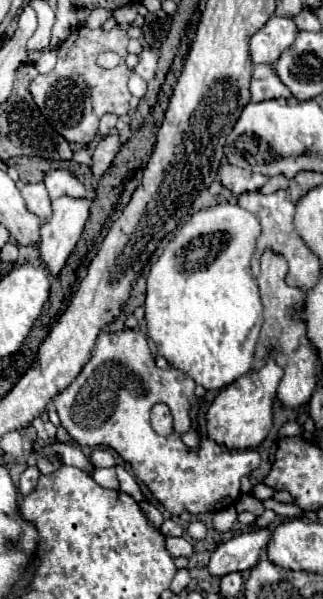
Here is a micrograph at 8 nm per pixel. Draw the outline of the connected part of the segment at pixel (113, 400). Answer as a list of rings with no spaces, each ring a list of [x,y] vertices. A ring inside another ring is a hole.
[[[122,329],[118,333],[100,333],[96,347],[92,351],[90,361],[84,365],[80,375],[54,399],[54,407],[62,421],[62,427],[70,433],[70,437],[88,447],[110,447],[114,449],[134,471],[134,475],[152,491],[154,499],[166,507],[172,515],[180,515],[182,511],[200,515],[200,513],[214,513],[226,507],[232,507],[240,497],[240,479],[260,465],[260,455],[254,449],[246,451],[230,451],[216,441],[200,441],[198,449],[190,449],[184,445],[182,435],[190,431],[192,419],[190,409],[198,403],[194,395],[194,381],[178,369],[158,369],[154,357],[148,349],[146,337],[132,329]],[[156,403],[166,403],[174,417],[174,431],[178,437],[160,437],[150,425],[150,409]]]

